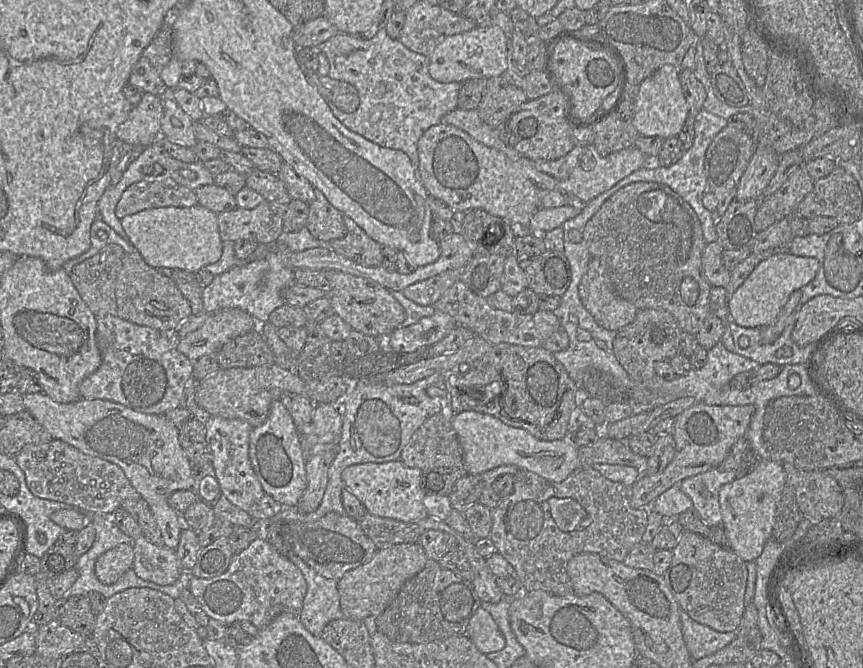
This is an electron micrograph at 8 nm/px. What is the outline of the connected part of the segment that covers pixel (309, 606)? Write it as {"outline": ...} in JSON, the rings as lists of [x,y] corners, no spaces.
{"outline":[[[294,554],[287,557],[303,574],[306,594],[298,618],[315,637],[332,620],[344,618],[341,611],[337,581],[326,579]]]}

